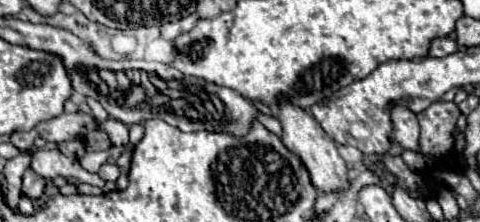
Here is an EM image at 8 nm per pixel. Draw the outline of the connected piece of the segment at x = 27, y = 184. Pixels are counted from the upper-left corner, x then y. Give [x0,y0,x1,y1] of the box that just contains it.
[20,168,48,200]

